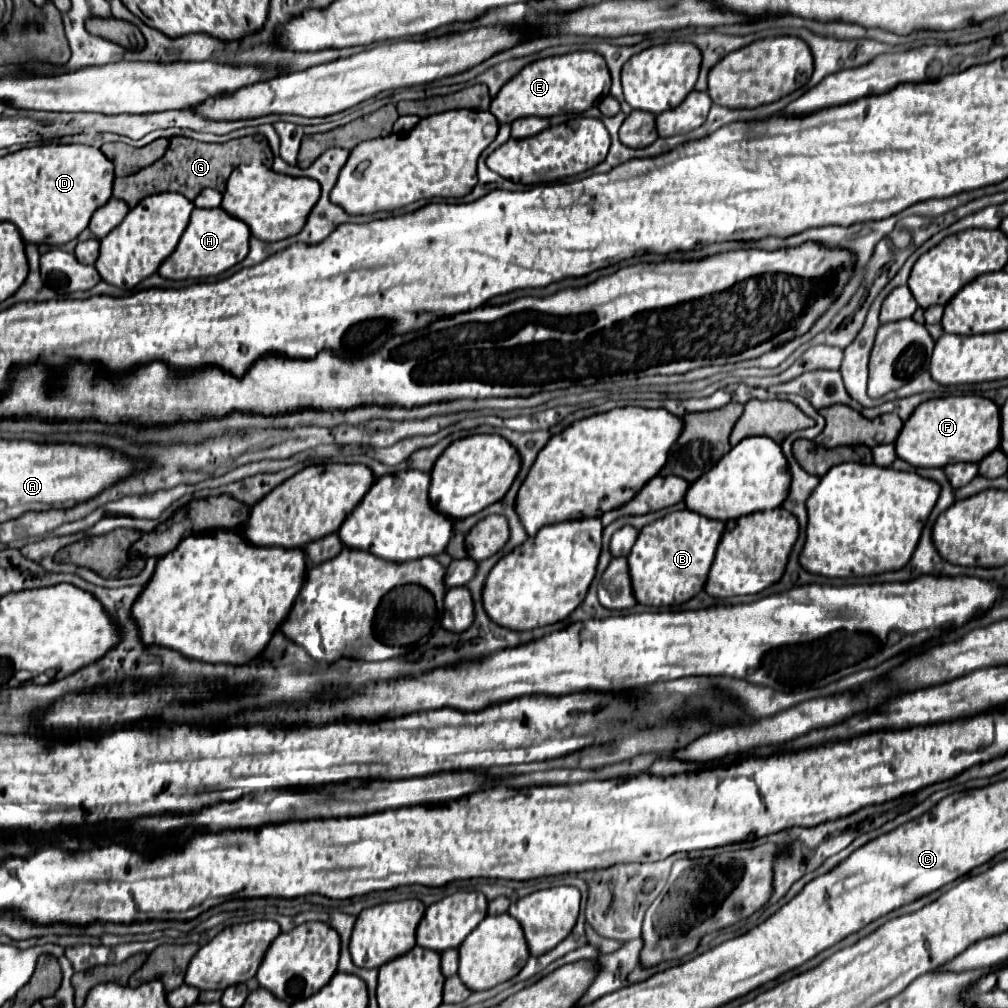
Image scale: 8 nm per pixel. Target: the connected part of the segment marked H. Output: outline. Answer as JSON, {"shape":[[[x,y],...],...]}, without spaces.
{"shape":[[[195,208],[189,220],[189,226],[185,228],[175,252],[159,266],[159,274],[169,280],[217,276],[245,260],[249,252],[249,238],[251,238],[251,232],[247,224],[227,214],[223,208],[211,208],[211,210]]]}

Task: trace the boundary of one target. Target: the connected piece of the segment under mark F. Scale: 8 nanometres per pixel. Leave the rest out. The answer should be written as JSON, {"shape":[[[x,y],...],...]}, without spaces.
{"shape":[[[947,396],[923,402],[895,442],[897,456],[917,468],[943,468],[955,462],[981,462],[999,448],[999,406],[981,396]]]}

